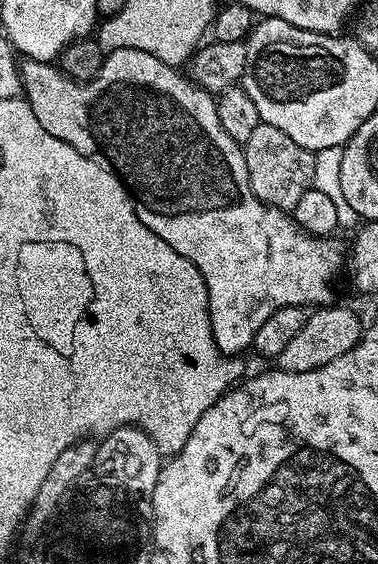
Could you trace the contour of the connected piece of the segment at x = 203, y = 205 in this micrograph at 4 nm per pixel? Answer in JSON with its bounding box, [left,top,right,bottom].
[19,48,343,357]

